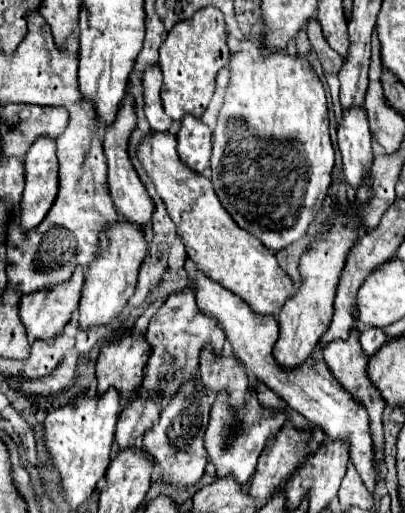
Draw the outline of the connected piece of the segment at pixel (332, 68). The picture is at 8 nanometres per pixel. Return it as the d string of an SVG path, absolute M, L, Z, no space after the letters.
M312 18L308 22L308 36L310 36L310 42L314 46L314 50L318 52L318 58L324 66L324 74L326 74L326 80L328 80L328 86L330 86L330 94L332 94L332 102L334 105L334 113L337 124L342 118L342 107L339 100L340 83L338 80L338 72L340 70L340 64L342 64L342 56L338 52L334 52L328 42L324 40L322 32L320 32L320 24L316 18Z

